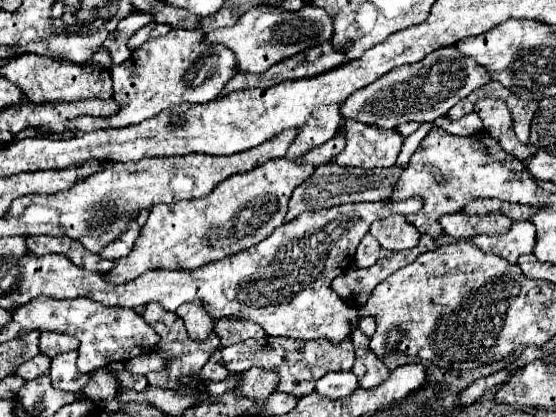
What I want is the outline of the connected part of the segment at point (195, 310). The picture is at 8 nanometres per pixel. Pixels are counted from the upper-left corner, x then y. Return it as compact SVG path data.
M186 303L186 305L178 307L176 313L184 319L190 339L202 341L202 339L206 339L206 335L210 335L210 331L214 329L214 321L206 315L206 311L202 309L200 303Z

